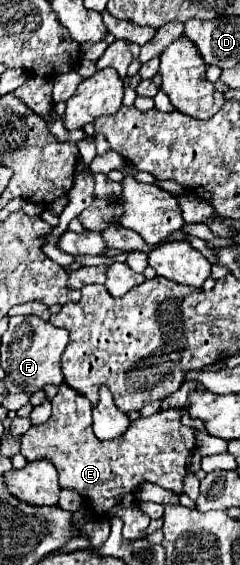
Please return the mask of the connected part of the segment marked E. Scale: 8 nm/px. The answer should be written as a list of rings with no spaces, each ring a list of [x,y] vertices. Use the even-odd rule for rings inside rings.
[[[62,384],[58,394],[52,398],[52,416],[40,426],[32,426],[22,438],[20,454],[32,460],[48,460],[56,466],[60,474],[60,488],[78,492],[84,500],[92,504],[92,510],[100,516],[114,518],[120,516],[124,522],[122,536],[126,540],[138,540],[150,518],[132,506],[134,492],[140,484],[152,482],[174,494],[182,494],[184,478],[188,476],[186,458],[196,448],[194,428],[180,422],[180,408],[160,410],[150,418],[138,418],[130,428],[114,440],[98,440],[92,436],[90,410],[86,408],[86,398]]]

